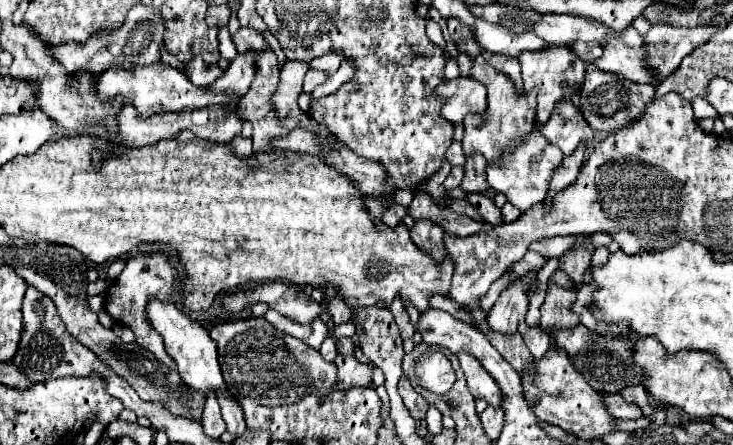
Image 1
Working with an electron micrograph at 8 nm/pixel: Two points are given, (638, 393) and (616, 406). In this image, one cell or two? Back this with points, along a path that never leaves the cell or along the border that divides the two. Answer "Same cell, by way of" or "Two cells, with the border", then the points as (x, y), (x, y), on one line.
Two cells, with the border (621, 393), (621, 396), (623, 396), (623, 398), (627, 402), (636, 404), (643, 411), (643, 415)

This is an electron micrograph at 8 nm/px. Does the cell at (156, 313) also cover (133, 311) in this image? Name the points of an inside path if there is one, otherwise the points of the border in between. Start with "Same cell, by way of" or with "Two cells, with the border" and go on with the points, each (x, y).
Two cells, with the border (174, 302), (150, 299), (147, 302), (147, 307), (144, 307), (144, 315), (147, 315), (151, 328), (155, 329), (164, 340)

